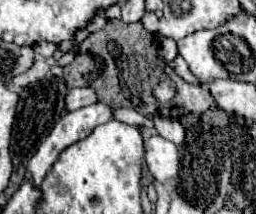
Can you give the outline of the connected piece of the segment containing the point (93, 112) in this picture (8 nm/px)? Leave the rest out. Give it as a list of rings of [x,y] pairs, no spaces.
[[[93,103],[89,107],[65,113],[53,127],[53,131],[41,141],[37,153],[27,163],[27,173],[31,177],[29,181],[33,183],[33,187],[41,185],[43,177],[47,175],[47,171],[51,169],[51,165],[65,147],[73,145],[75,141],[81,141],[97,125],[103,125],[109,119],[111,119],[111,107],[103,103]]]

